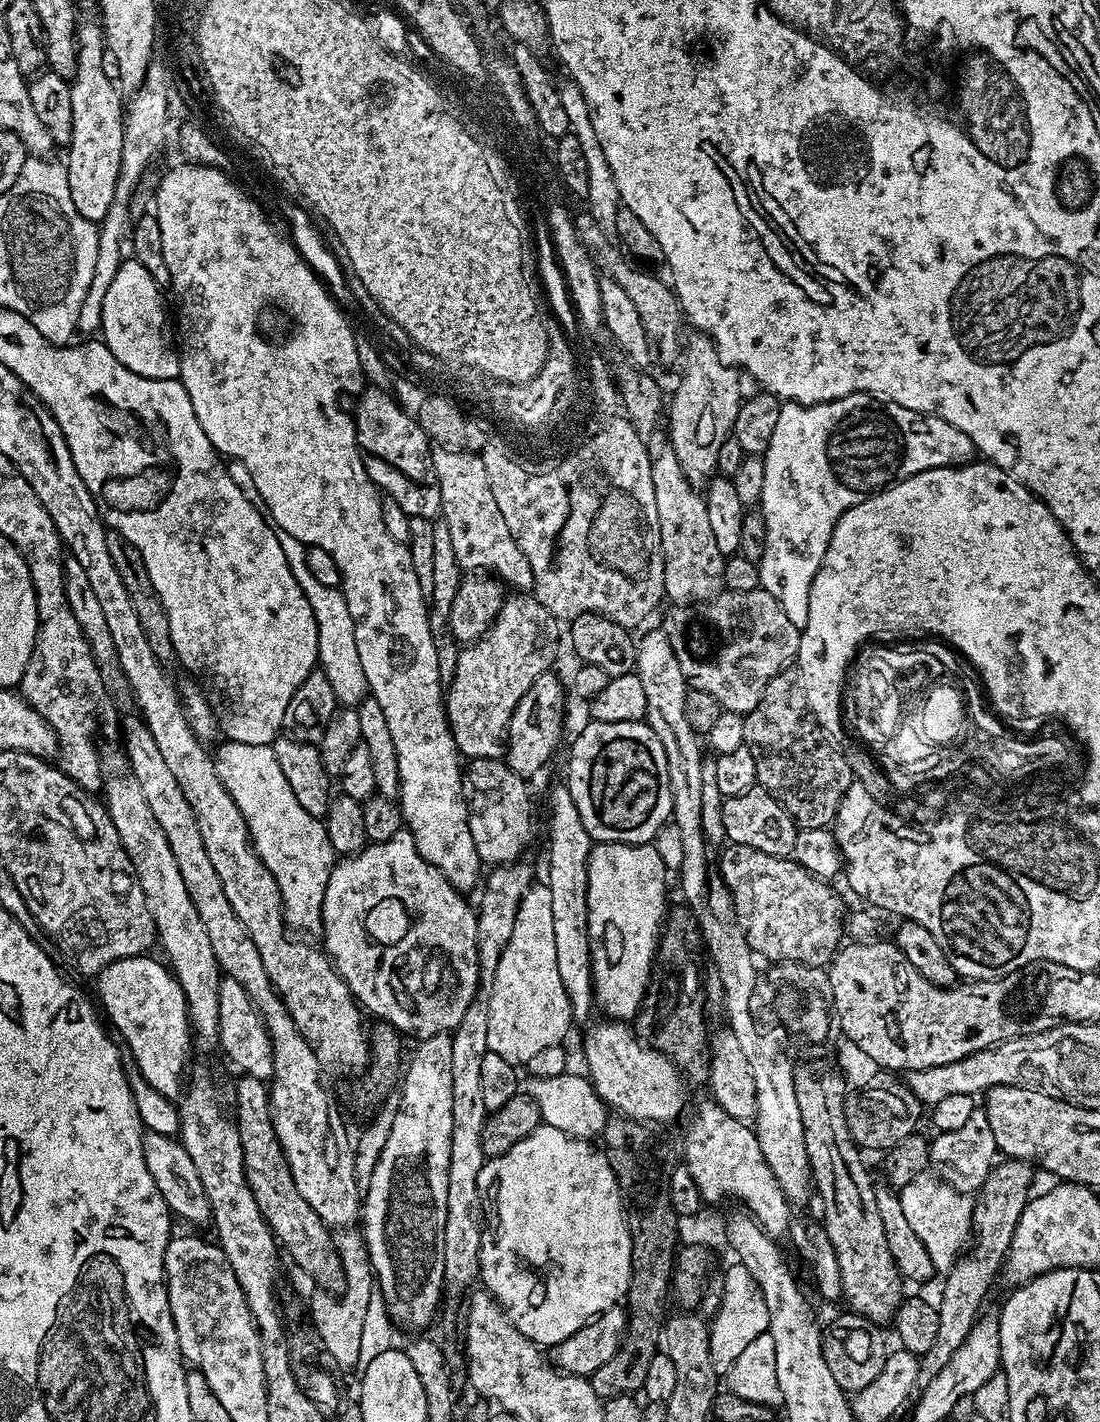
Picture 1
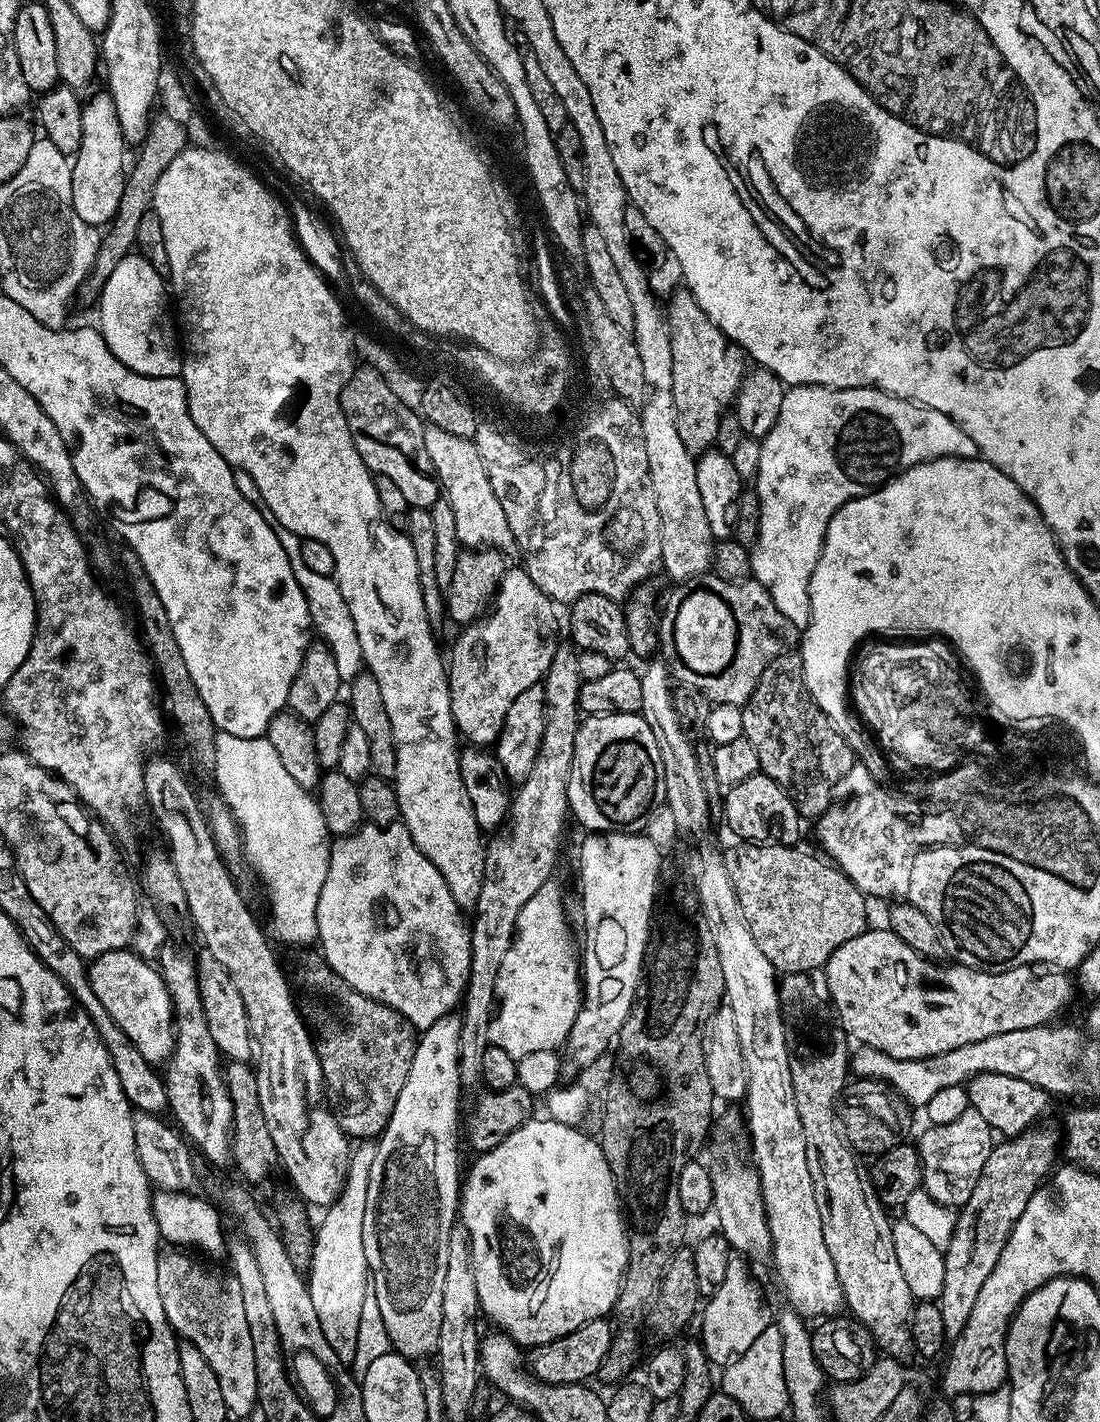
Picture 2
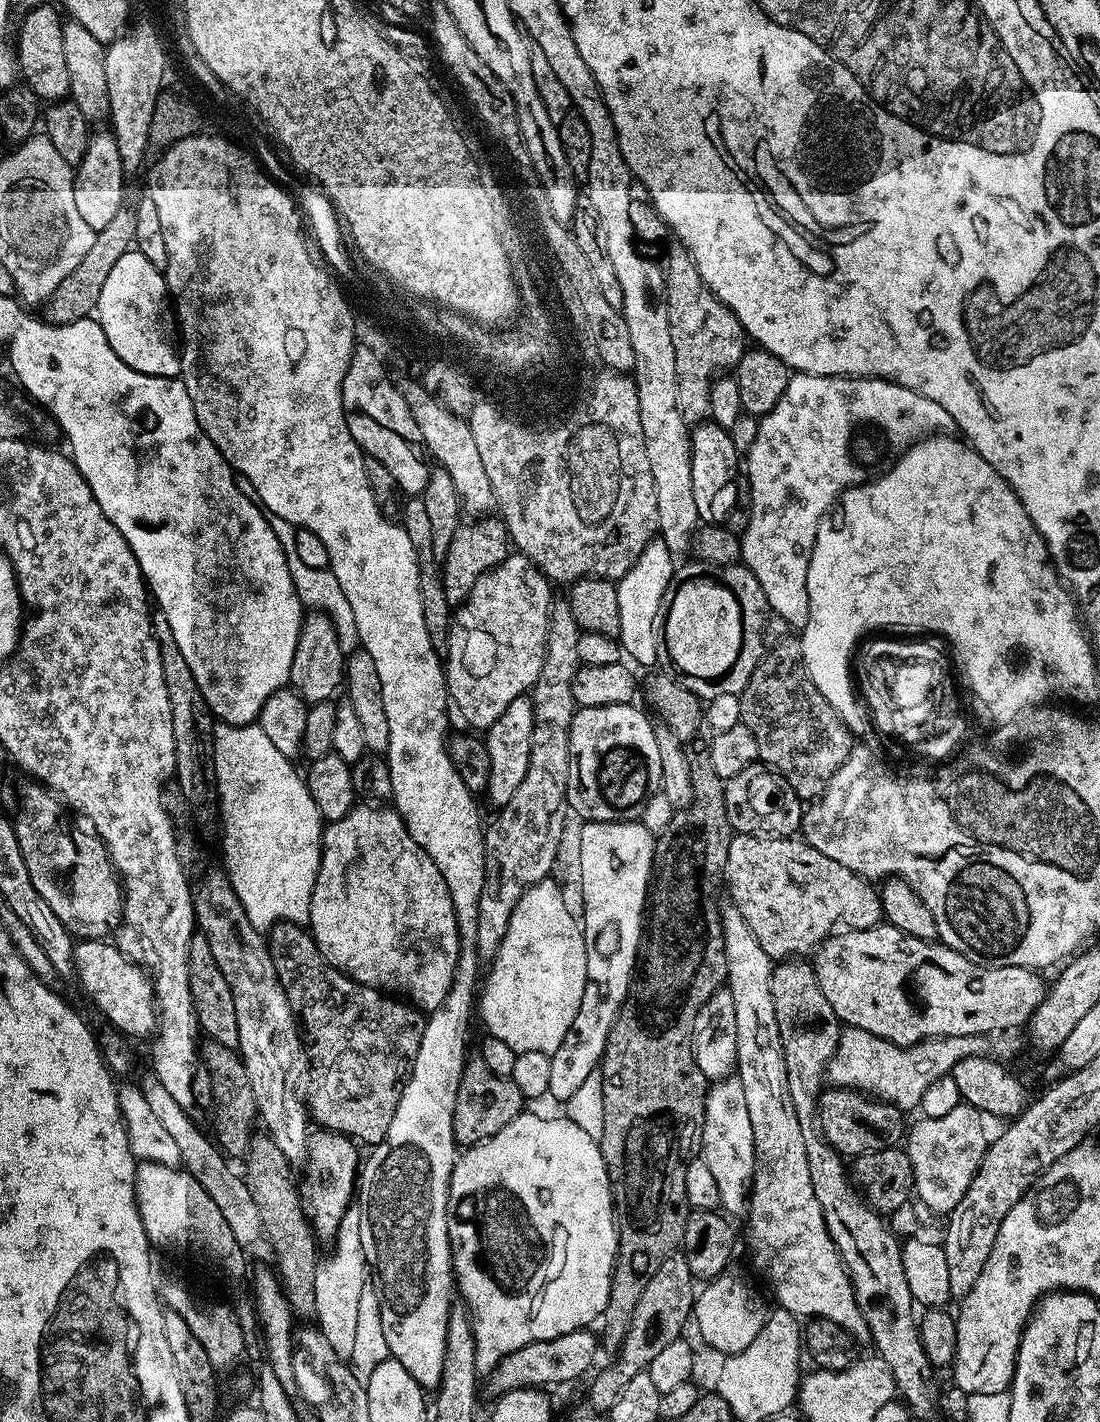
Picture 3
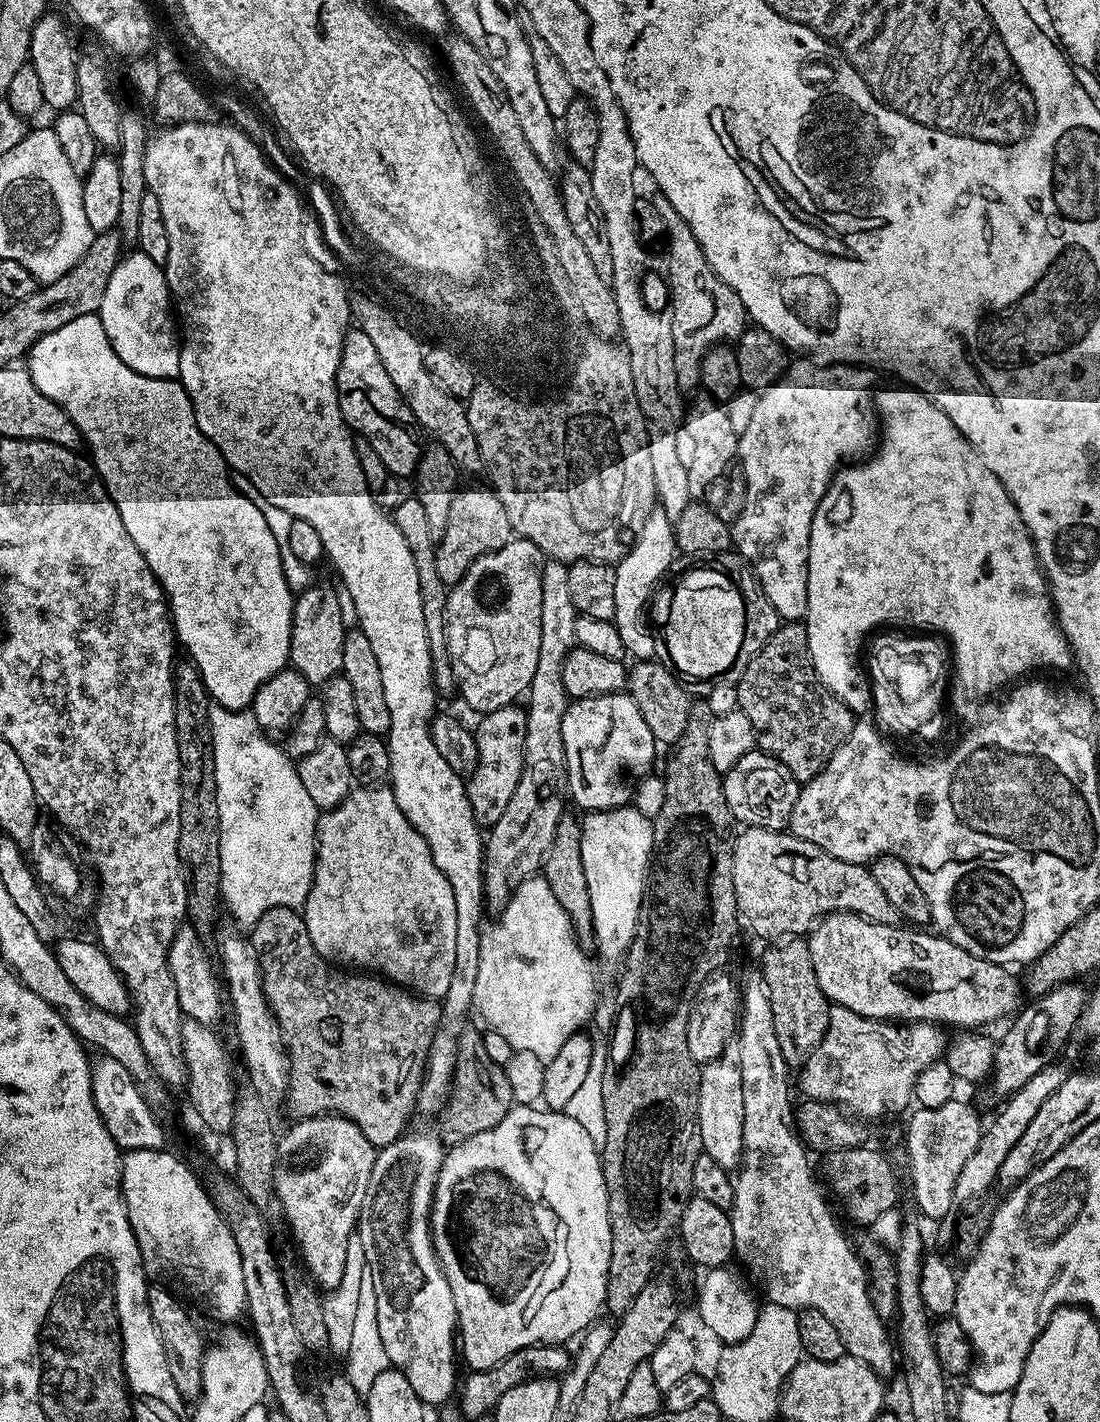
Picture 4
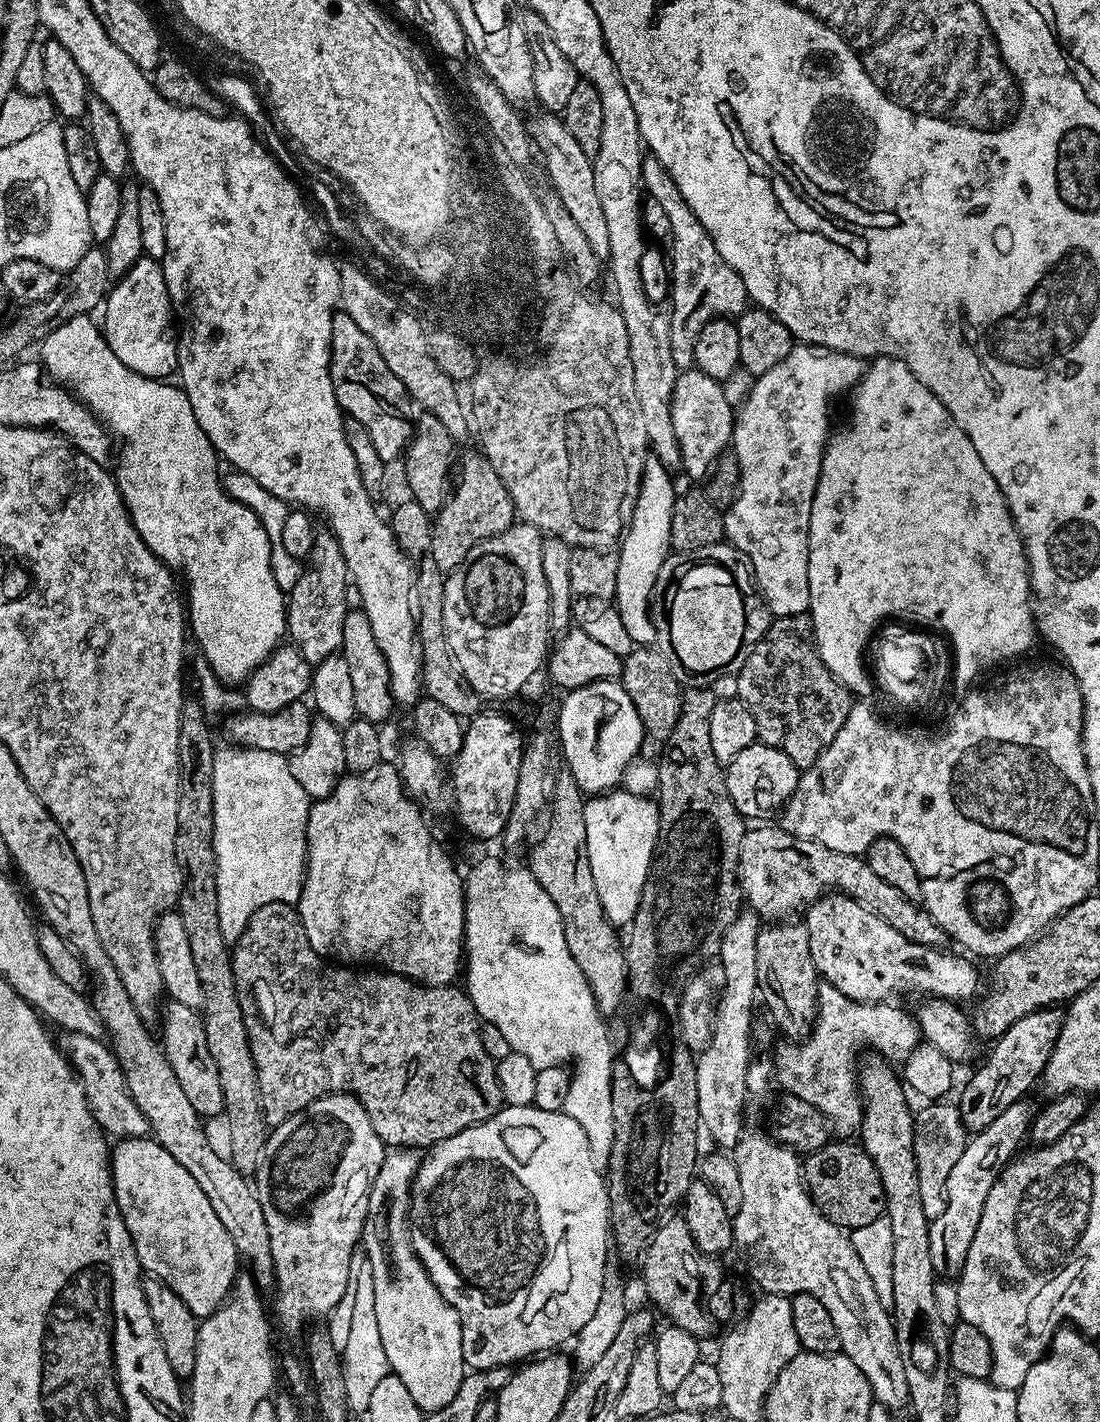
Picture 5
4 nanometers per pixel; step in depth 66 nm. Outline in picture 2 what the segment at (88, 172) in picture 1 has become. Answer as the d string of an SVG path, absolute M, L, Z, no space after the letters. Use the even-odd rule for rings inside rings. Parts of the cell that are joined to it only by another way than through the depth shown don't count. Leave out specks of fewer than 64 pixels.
M102 92L94 95L84 104L82 146L71 161L72 205L74 214L78 214L82 222L93 226L107 226L112 223L114 214L118 210L118 202L122 202L122 186L126 175L124 150L126 143L110 94Z

